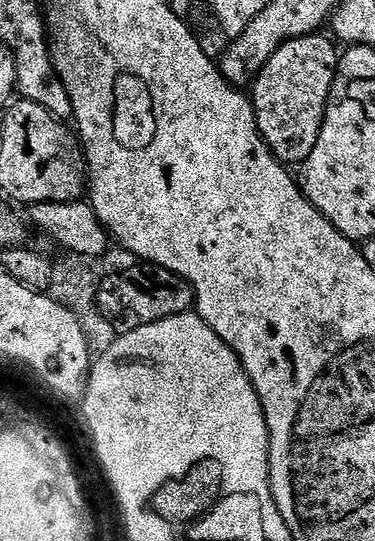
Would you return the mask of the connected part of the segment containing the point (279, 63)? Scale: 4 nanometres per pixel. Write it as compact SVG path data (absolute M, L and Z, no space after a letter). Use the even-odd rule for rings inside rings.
M322 33L294 38L286 42L265 64L249 90L255 107L255 122L263 143L278 162L298 167L313 152L323 127L331 85L341 57L336 43ZM335 49L337 49L335 51Z

